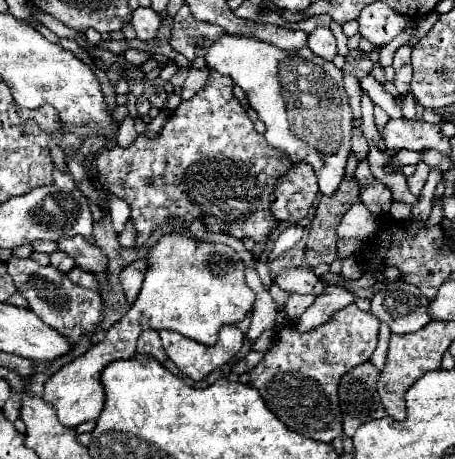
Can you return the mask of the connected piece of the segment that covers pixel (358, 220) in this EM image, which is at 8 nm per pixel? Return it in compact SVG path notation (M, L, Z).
M353 203L349 211L343 215L343 221L337 229L337 237L341 239L369 239L377 231L377 215L373 215L363 203Z

